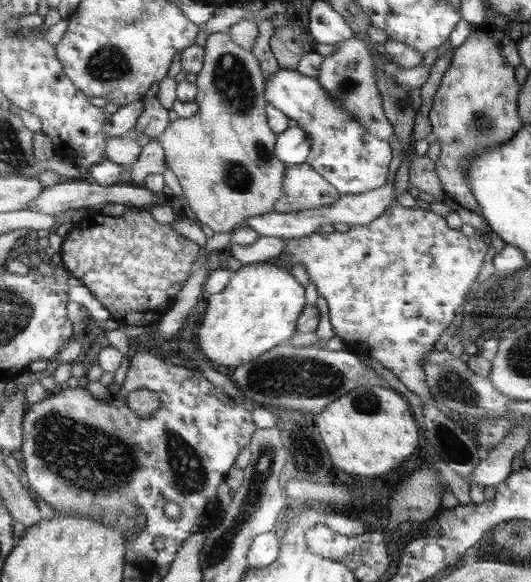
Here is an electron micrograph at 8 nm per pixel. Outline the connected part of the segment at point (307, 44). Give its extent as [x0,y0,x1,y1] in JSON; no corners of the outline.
[270,18,315,70]

